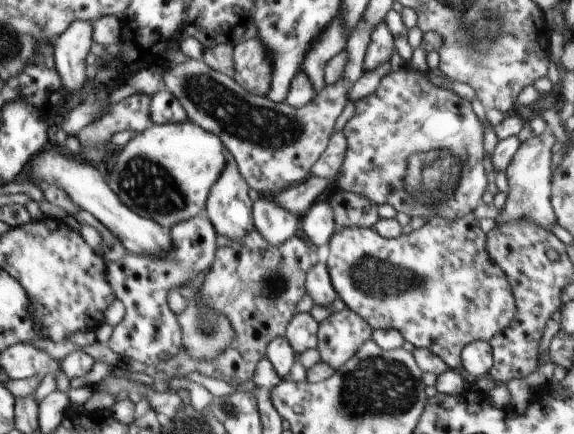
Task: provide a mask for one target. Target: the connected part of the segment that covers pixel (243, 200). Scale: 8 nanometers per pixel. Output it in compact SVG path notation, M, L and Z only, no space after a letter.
M235 159L227 160L218 180L210 189L205 210L207 217L214 225L218 235L227 236L228 239L240 240L246 233L255 228L253 225L253 202L248 197L248 183L240 174Z

